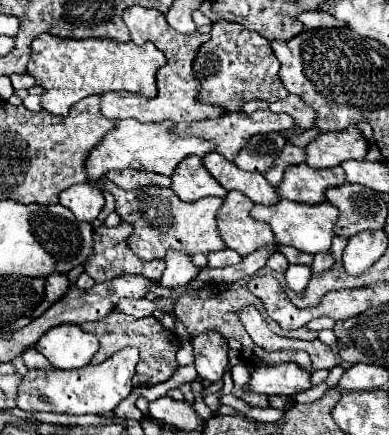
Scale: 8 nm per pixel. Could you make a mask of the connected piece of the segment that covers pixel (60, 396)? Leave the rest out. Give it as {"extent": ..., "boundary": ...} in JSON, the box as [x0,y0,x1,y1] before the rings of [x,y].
{"extent":[17,347,139,415],"boundary":[[[125,347],[123,351],[117,351],[109,359],[105,359],[99,365],[85,365],[81,369],[71,369],[71,371],[61,371],[61,369],[29,369],[19,383],[17,391],[17,407],[23,411],[53,411],[53,413],[69,413],[69,415],[85,415],[85,413],[109,413],[113,411],[123,399],[129,397],[133,389],[133,375],[135,375],[135,365],[139,361],[139,349],[137,347]]]}

